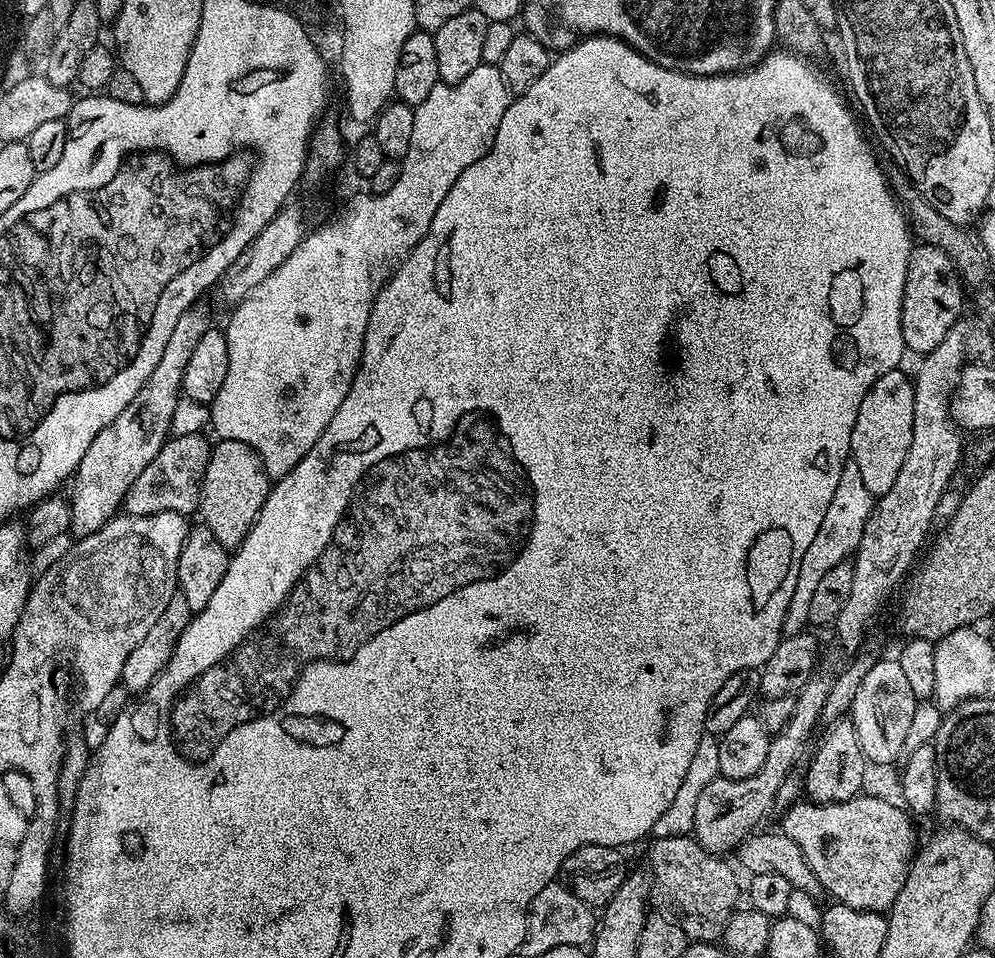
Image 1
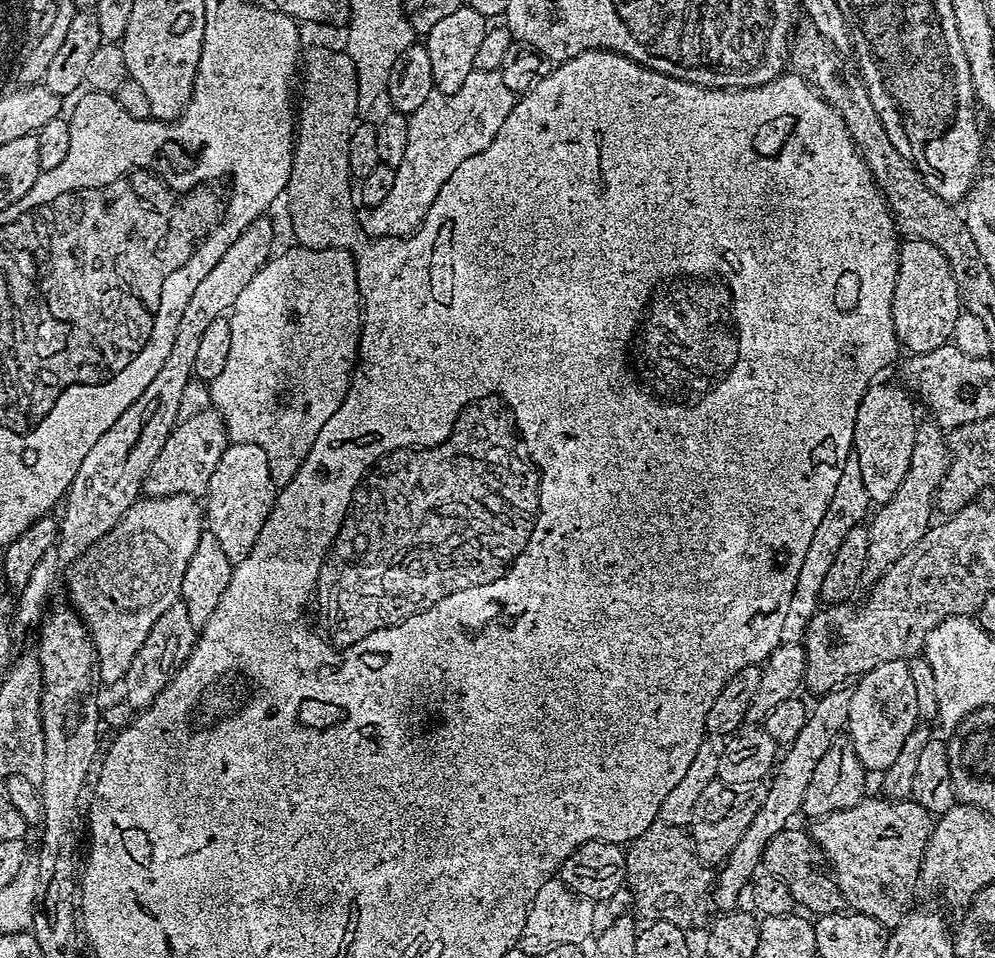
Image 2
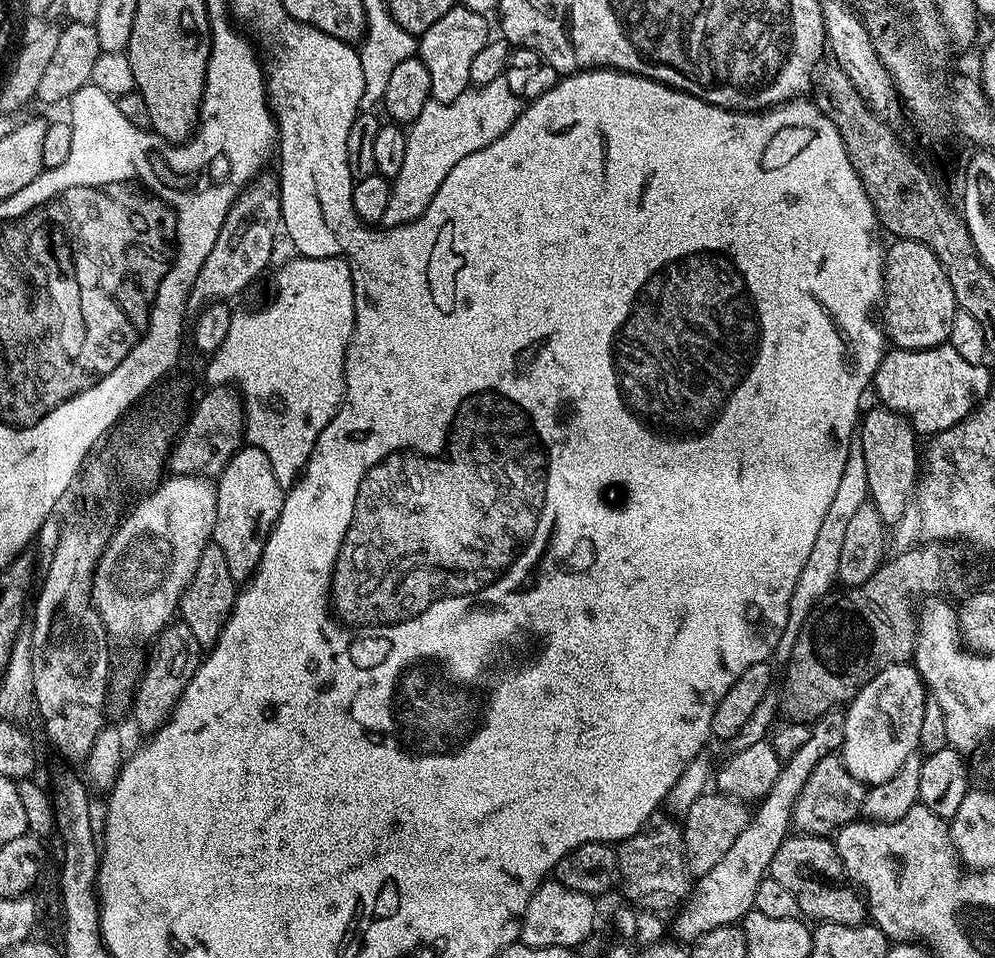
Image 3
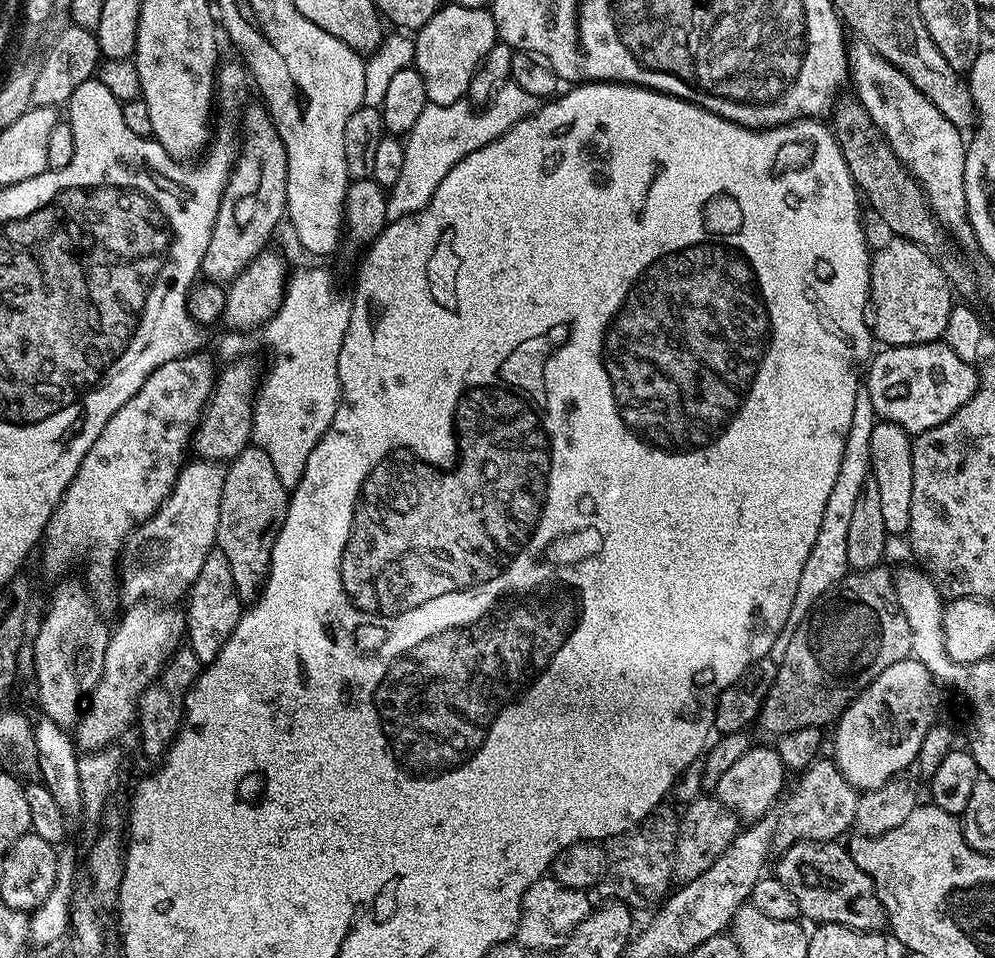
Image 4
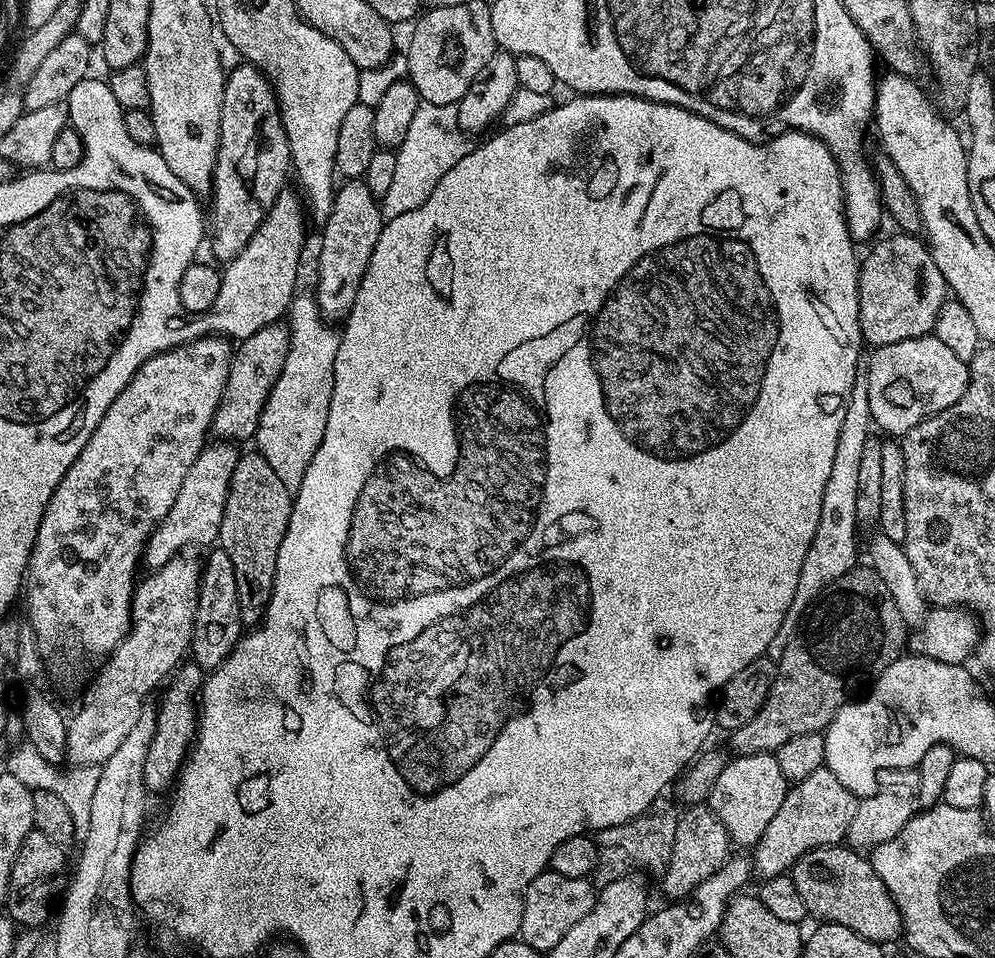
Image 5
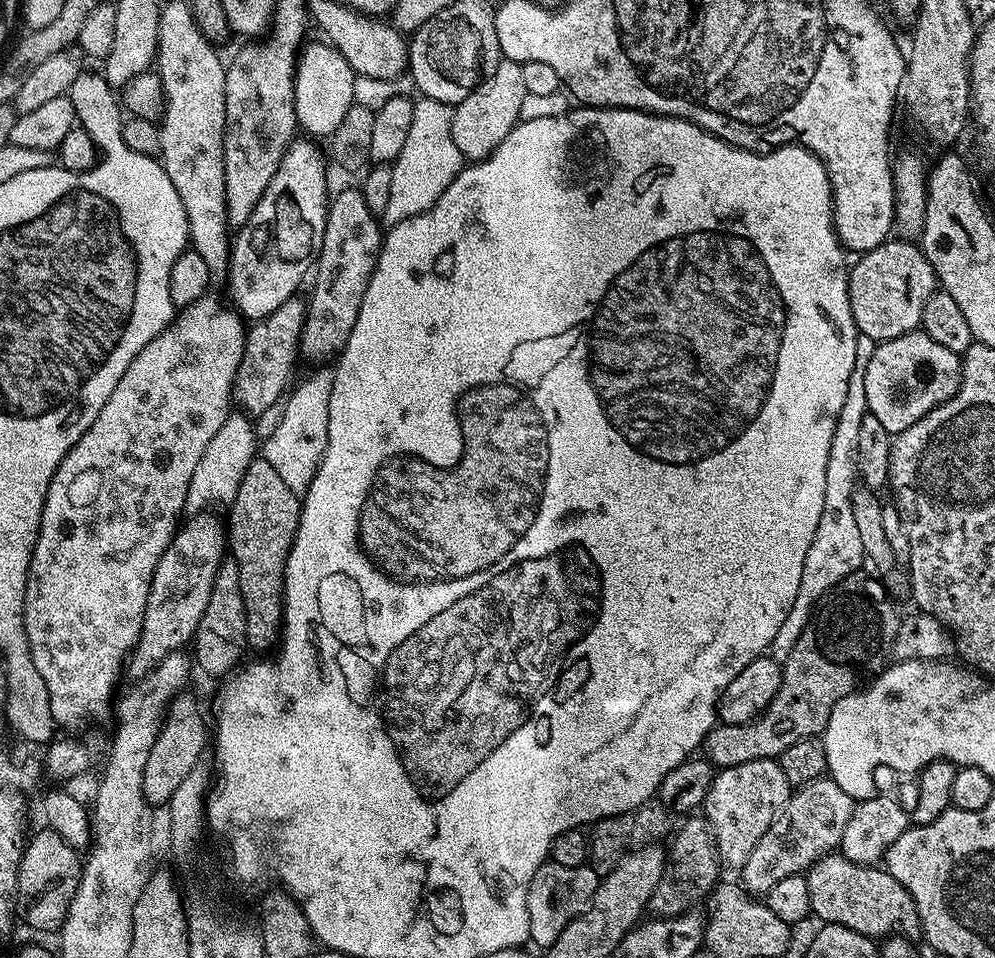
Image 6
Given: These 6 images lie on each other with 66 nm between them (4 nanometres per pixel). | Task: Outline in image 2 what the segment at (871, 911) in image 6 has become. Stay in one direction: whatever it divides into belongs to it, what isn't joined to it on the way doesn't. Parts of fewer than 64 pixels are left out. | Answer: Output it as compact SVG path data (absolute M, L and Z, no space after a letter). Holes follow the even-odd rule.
M796 827L783 828L781 832L774 834L774 838L768 840L762 861L763 871L774 878L782 878L782 882L786 882L790 889L790 894L794 894L797 905L805 913L819 918L841 911L845 902L840 891L836 889L835 879L826 871L823 852L817 848L816 841L805 829L803 832Z

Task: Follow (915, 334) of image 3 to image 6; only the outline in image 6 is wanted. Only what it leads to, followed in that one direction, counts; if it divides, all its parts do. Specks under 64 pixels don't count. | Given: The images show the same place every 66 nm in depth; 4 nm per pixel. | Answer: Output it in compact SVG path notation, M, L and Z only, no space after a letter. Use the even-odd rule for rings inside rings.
M889 238L882 246L874 246L874 250L857 255L855 260L848 269L848 293L857 333L861 337L869 336L872 342L881 342L917 331L926 302L938 291L936 275L919 243L908 238Z

